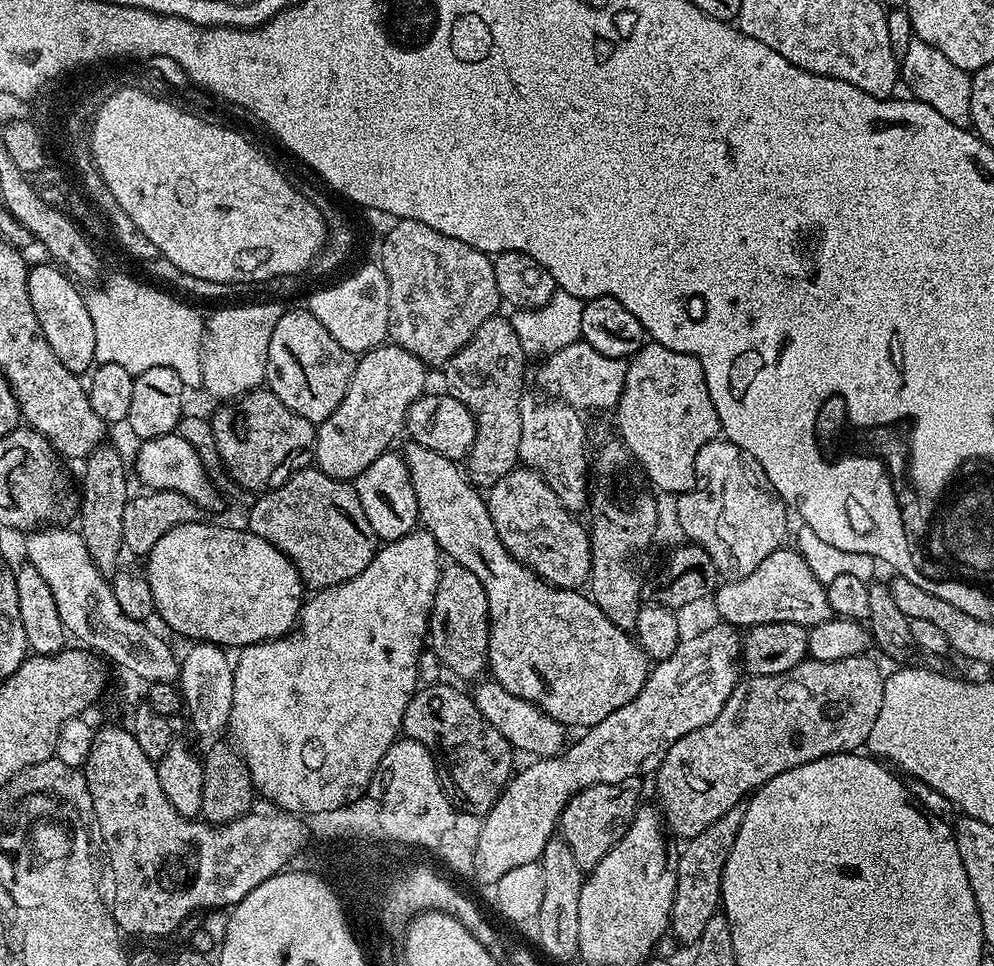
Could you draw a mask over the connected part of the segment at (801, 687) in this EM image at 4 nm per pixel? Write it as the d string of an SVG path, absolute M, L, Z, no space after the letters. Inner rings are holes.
M865 654L838 658L838 662L806 658L782 674L741 679L726 699L721 713L708 725L691 730L674 742L656 768L656 796L660 799L658 807L667 831L673 837L681 836L681 841L693 840L706 830L706 826L710 826L710 822L718 822L722 814L741 807L745 797L761 788L770 778L786 770L806 766L806 762L814 762L823 756L860 752L868 743L878 710L882 710L886 675L885 669L880 669L870 657Z

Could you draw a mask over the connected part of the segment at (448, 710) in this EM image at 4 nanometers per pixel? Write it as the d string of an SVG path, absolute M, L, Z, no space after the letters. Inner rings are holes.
M448 684L417 687L406 706L402 732L407 739L422 742L438 757L447 779L452 779L457 794L464 799L465 810L476 818L487 815L514 775L512 745L482 718L482 710L467 691L459 692Z

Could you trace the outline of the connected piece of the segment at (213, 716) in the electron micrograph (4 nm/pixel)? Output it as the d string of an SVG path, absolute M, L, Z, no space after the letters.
M196 642L191 647L179 661L178 687L184 697L183 711L186 716L188 712L188 720L198 735L216 736L227 729L230 710L234 706L234 660L218 644Z

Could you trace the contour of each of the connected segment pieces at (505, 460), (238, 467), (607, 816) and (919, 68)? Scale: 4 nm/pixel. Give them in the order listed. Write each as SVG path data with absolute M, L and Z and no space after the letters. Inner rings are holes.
M497 314L482 322L474 338L470 338L470 342L466 342L466 346L462 346L462 350L458 350L458 354L443 365L447 395L458 398L458 402L467 406L470 414L476 417L476 437L466 457L466 468L472 483L481 490L494 487L517 467L520 459L520 401L526 396L524 363L526 357L522 342L518 342L518 334L514 334L511 319L507 315Z
M267 387L255 388L219 407L210 416L214 442L228 475L247 492L269 492L313 463L317 425L302 418L302 414L294 414Z
M632 777L612 785L592 785L572 796L561 810L558 832L566 846L570 846L570 854L574 854L574 862L578 862L580 869L591 870L626 834L642 803L640 784L639 779Z
M913 39L906 49L904 56L898 60L898 76L909 88L911 99L920 100L926 106L938 110L946 122L954 122L954 126L968 128L972 122L970 112L970 90L972 89L972 76L966 70L954 66L942 50L930 46L926 42Z

